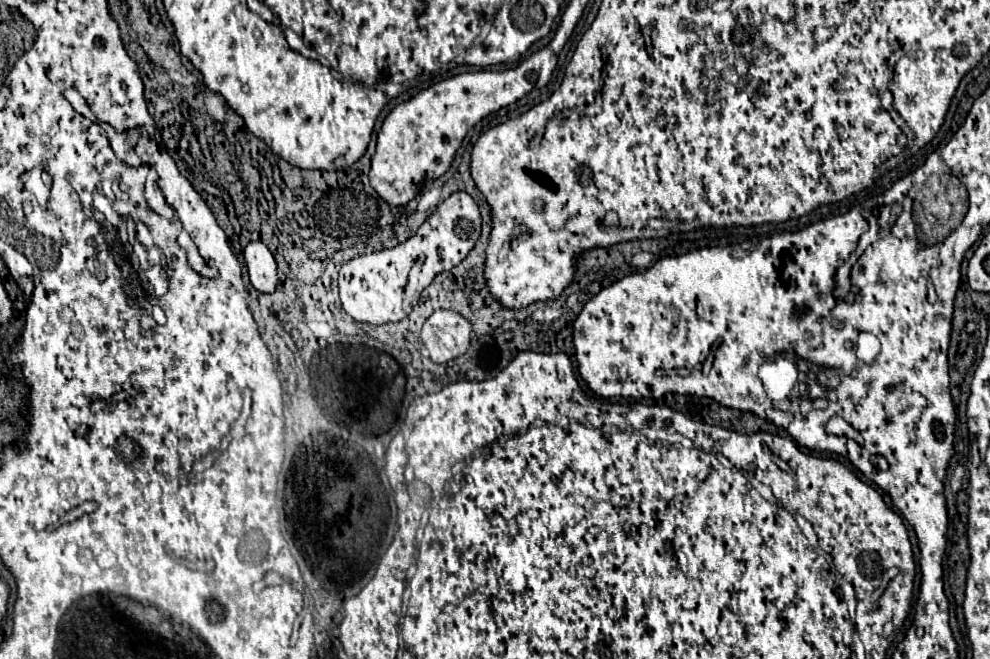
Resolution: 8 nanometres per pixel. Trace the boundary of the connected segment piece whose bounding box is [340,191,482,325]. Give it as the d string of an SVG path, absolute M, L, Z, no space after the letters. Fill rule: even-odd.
M466 191L452 193L408 241L396 245L394 249L360 255L342 265L340 301L344 311L356 321L372 325L398 323L406 313L410 313L420 293L430 285L432 279L439 273L456 267L470 253L480 237L480 225L482 219L474 199ZM434 251L440 269L434 269Z

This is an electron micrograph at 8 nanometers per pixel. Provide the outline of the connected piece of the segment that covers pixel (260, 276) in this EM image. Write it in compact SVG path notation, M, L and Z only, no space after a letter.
M248 243L244 249L246 267L250 273L250 281L260 293L274 293L278 285L276 261L270 249L264 243Z

